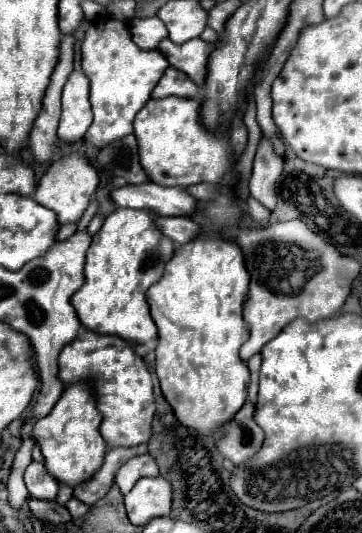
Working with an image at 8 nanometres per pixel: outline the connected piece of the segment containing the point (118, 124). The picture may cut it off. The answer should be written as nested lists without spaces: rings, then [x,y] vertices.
[[[114,17],[94,21],[82,41],[82,71],[90,79],[90,103],[94,113],[94,123],[86,131],[84,141],[94,147],[106,147],[106,143],[130,135],[134,115],[150,101],[152,89],[162,79],[168,65],[158,49],[144,51],[132,41],[126,21]]]

